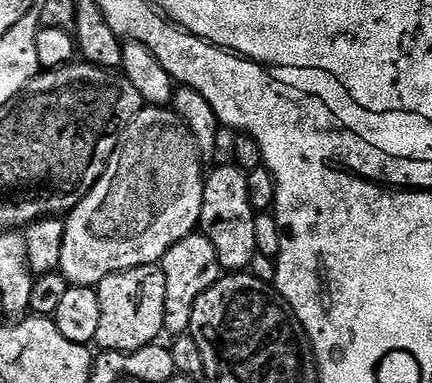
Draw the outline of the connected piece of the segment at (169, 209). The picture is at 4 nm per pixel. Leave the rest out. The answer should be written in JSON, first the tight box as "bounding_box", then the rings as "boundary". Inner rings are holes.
{"bounding_box":[59,106,205,288],"boundary":[[[146,106],[122,131],[120,139],[117,140],[117,147],[113,150],[113,156],[105,165],[105,172],[95,181],[95,185],[79,201],[79,205],[68,212],[65,219],[65,232],[63,233],[63,245],[61,249],[61,266],[59,268],[62,275],[75,287],[96,288],[97,284],[103,282],[114,271],[129,271],[132,267],[147,267],[160,264],[161,259],[167,253],[167,249],[175,241],[183,237],[194,234],[198,230],[201,221],[201,210],[203,209],[203,189],[205,188],[205,175],[201,171],[203,156],[197,149],[197,142],[192,133],[187,129],[187,125],[168,106],[155,107]]]}

